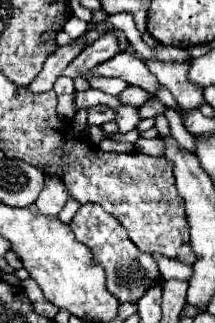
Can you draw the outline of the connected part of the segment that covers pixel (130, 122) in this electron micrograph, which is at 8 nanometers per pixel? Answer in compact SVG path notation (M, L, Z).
M93 89L89 91L91 99L95 101L105 101L107 107L115 109L115 122L119 125L119 133L127 133L127 131L133 131L141 117L139 117L139 109L135 105L127 105L127 103L121 103L117 97L113 95L107 95L107 93L95 93Z

